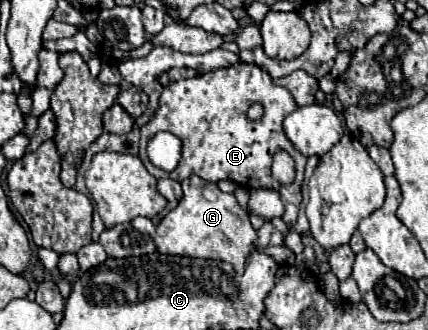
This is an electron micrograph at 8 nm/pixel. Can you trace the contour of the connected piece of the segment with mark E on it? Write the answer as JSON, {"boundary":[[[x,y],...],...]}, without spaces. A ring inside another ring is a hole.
{"boundary":[[[236,63],[226,69],[210,71],[204,75],[196,75],[192,79],[180,79],[164,87],[160,95],[158,109],[154,111],[152,119],[140,127],[140,161],[148,169],[150,175],[156,179],[170,177],[174,181],[182,181],[190,175],[198,175],[210,183],[218,183],[222,179],[234,181],[238,185],[246,185],[248,189],[274,189],[282,195],[286,205],[284,223],[288,227],[294,225],[300,205],[300,185],[304,177],[306,157],[298,153],[292,143],[286,139],[282,131],[282,121],[286,115],[296,111],[298,105],[290,91],[276,85],[272,77],[262,71],[258,65],[252,63]],[[252,103],[264,105],[264,115],[260,121],[248,121],[246,111]],[[170,131],[182,141],[182,159],[172,173],[166,173],[154,167],[146,157],[148,141],[160,133]],[[276,151],[286,151],[294,159],[296,179],[290,185],[282,185],[272,177],[272,159]]]}

